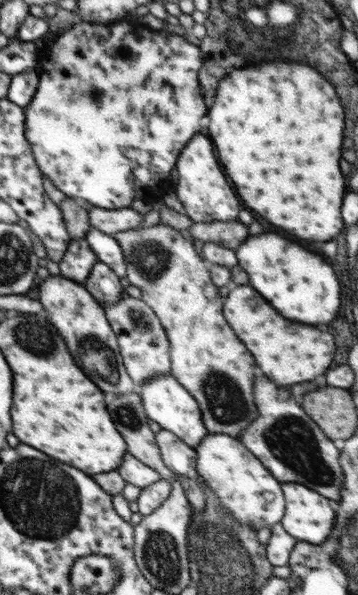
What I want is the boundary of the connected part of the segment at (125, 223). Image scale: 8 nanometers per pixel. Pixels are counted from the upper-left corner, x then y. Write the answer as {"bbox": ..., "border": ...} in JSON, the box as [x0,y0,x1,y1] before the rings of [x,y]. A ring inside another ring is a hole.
{"bbox":[88,207,144,236],"border":[[[99,207],[88,209],[90,225],[105,234],[113,236],[117,232],[139,227],[144,215],[131,207],[107,210]]]}

